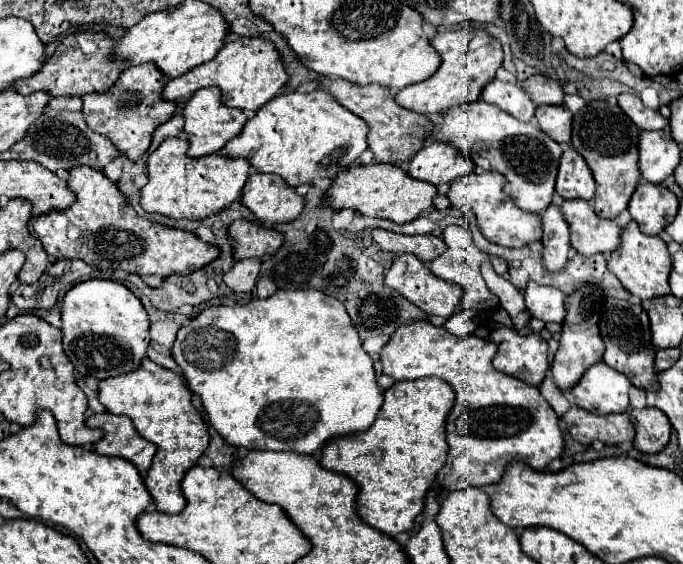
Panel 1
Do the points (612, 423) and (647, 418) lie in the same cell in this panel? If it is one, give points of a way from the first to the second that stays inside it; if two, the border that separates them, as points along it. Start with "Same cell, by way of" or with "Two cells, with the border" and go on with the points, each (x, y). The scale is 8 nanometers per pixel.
Two cells, with the border (629, 413), (631, 417), (631, 422), (633, 422), (633, 424), (635, 425), (636, 430), (635, 439), (632, 441), (630, 445)

